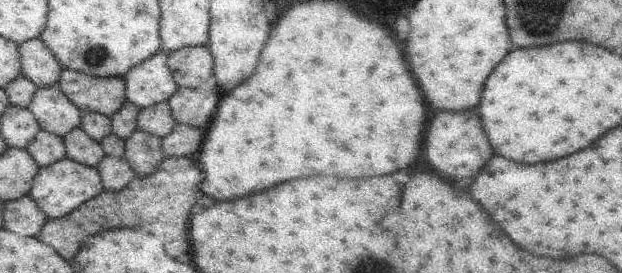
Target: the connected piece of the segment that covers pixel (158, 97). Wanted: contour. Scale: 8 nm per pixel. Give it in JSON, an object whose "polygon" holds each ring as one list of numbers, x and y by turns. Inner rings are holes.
{"polygon":[[161,49,140,64,132,66,125,79,125,100,140,109,167,102,177,91,176,82,168,68,170,52]]}

